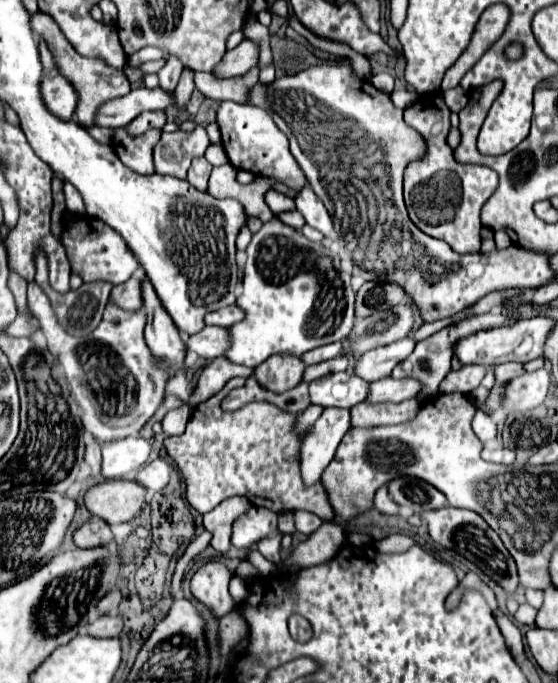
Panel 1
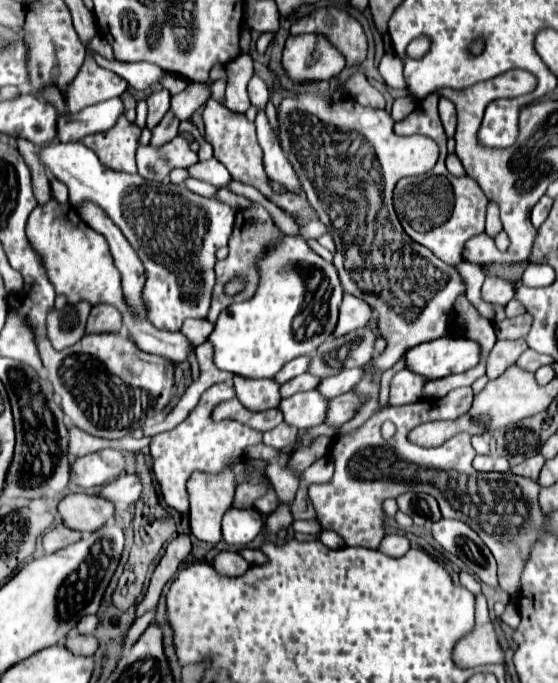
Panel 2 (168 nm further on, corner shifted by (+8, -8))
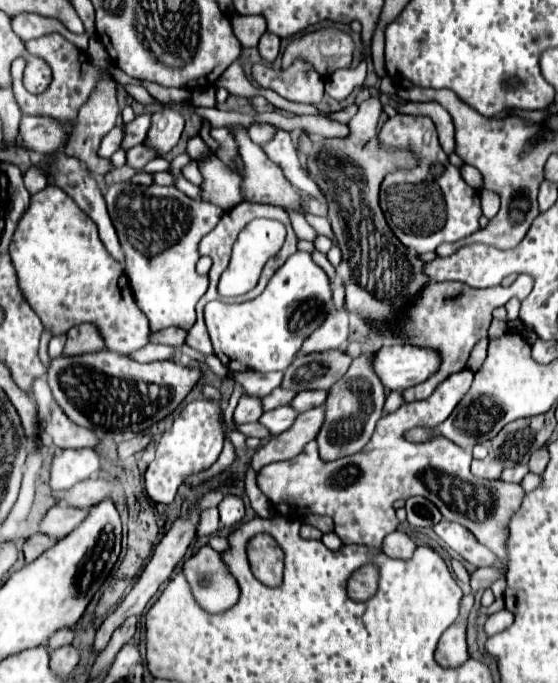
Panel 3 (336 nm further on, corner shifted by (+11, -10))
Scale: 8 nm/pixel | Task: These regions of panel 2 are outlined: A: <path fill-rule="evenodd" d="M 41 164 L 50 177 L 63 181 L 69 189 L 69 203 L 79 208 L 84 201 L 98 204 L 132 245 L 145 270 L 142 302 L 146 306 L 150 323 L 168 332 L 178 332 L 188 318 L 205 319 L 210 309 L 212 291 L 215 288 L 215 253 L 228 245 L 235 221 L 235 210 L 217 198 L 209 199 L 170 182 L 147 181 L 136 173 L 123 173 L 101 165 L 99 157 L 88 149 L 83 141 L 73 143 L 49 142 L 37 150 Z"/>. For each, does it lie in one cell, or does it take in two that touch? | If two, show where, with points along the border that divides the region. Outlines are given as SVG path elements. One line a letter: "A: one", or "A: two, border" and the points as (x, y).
A: one

